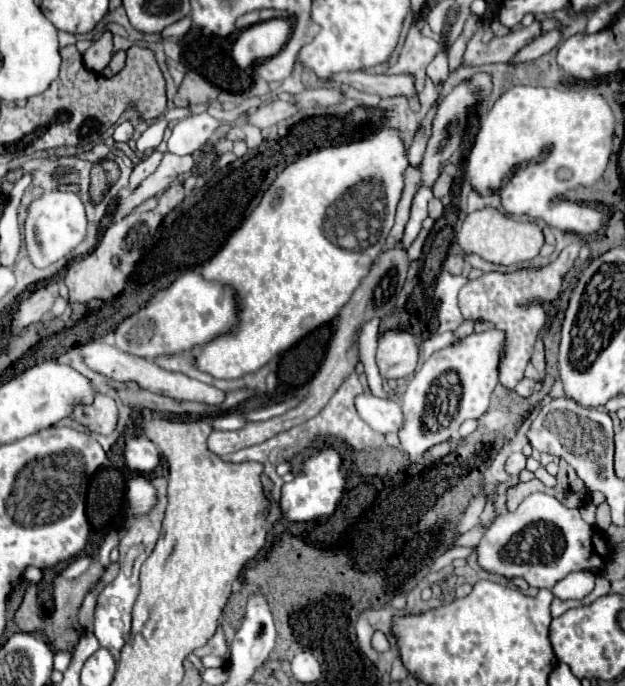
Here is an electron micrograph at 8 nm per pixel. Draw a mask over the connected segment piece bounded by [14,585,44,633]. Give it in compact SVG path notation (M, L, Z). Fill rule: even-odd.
M36 585L28 587L24 601L22 601L20 609L16 611L14 621L16 621L16 627L26 633L32 633L32 631L38 631L44 627L44 623L38 615L38 589L36 589Z

